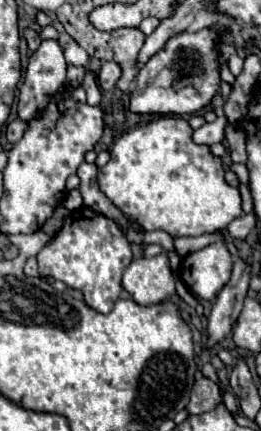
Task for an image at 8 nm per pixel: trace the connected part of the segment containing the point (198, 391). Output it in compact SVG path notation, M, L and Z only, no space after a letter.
M203 377L203 379L195 381L195 385L193 385L191 401L187 405L187 411L191 415L213 411L221 401L223 401L223 395L221 395L221 389L217 387L217 383Z

